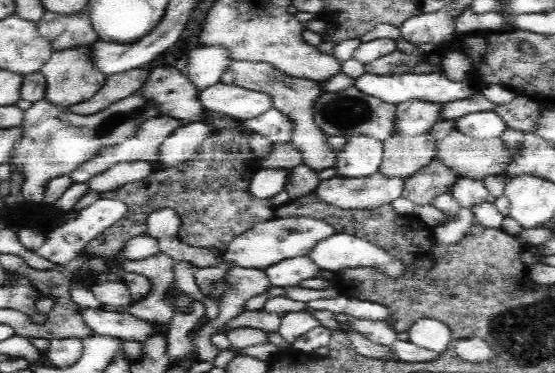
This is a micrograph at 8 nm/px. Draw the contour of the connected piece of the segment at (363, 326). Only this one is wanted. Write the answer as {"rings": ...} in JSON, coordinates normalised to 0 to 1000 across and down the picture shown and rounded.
{"rings":[[[614,836],[604,842],[604,853],[613,869],[627,869],[672,917],[705,928],[719,914],[715,909],[717,887],[695,861],[647,855],[640,853],[636,842],[614,842]]]}

